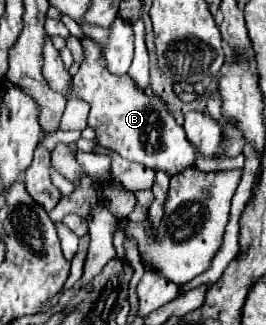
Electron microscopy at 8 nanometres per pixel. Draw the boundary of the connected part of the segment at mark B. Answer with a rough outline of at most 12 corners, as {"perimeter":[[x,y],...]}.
{"perimeter":[[82,33],[78,99],[100,145],[170,177],[198,149],[160,95]]}

